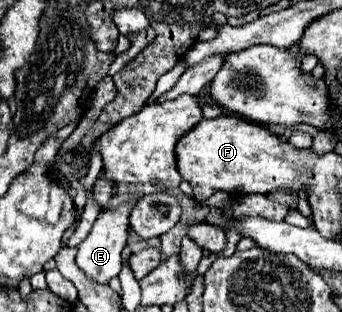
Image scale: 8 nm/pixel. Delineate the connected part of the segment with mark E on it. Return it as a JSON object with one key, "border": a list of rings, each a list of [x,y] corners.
{"border":[[[121,205],[117,209],[107,209],[101,211],[97,221],[93,223],[91,233],[87,235],[87,239],[77,247],[77,267],[93,281],[107,285],[113,277],[119,275],[121,271],[121,251],[125,247],[127,241],[127,229],[129,229],[129,211],[131,207]]]}

